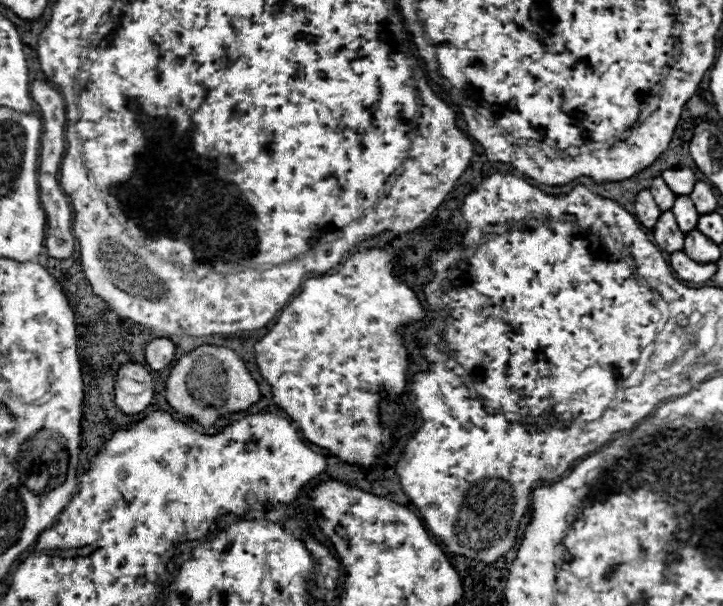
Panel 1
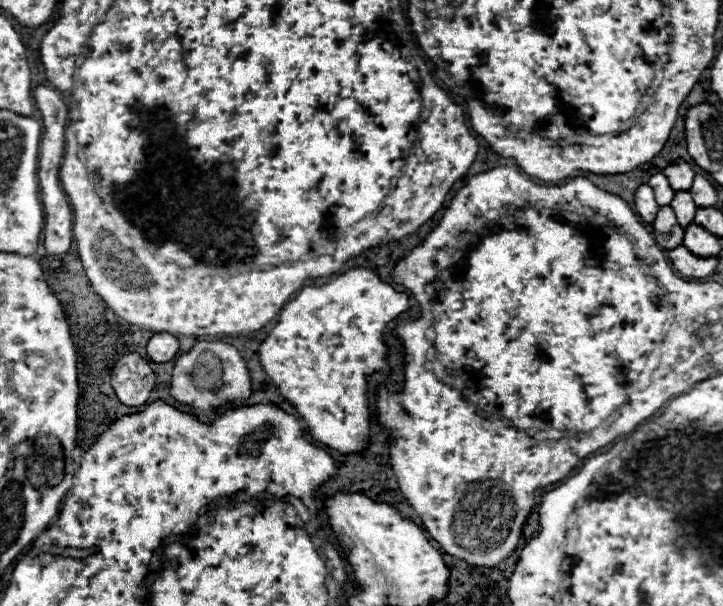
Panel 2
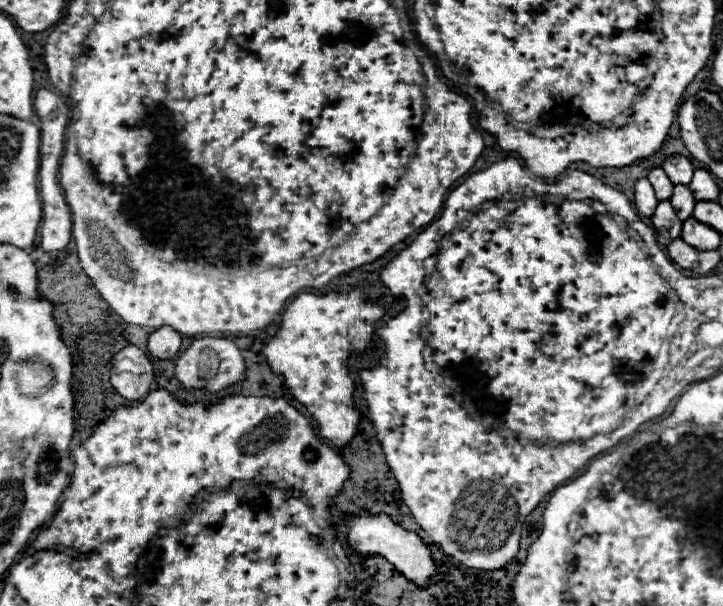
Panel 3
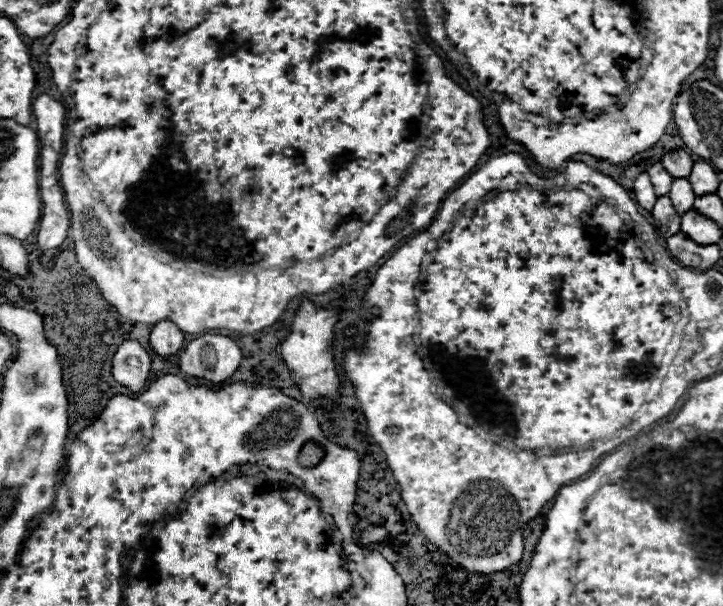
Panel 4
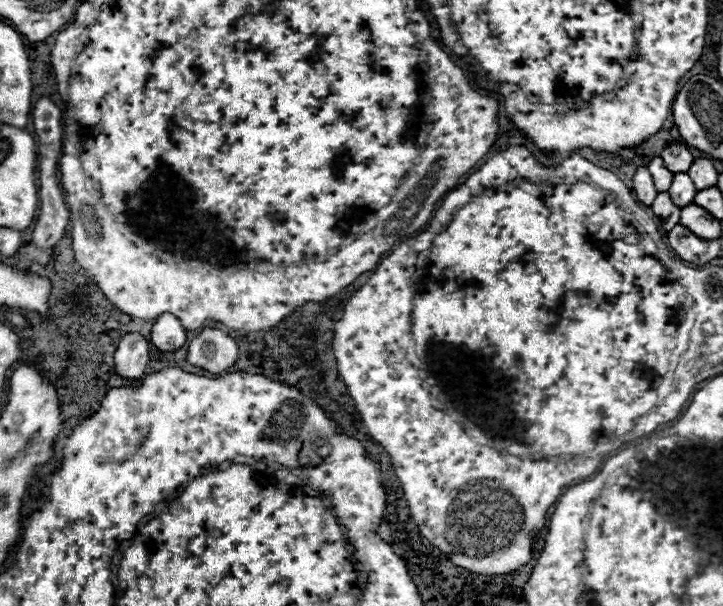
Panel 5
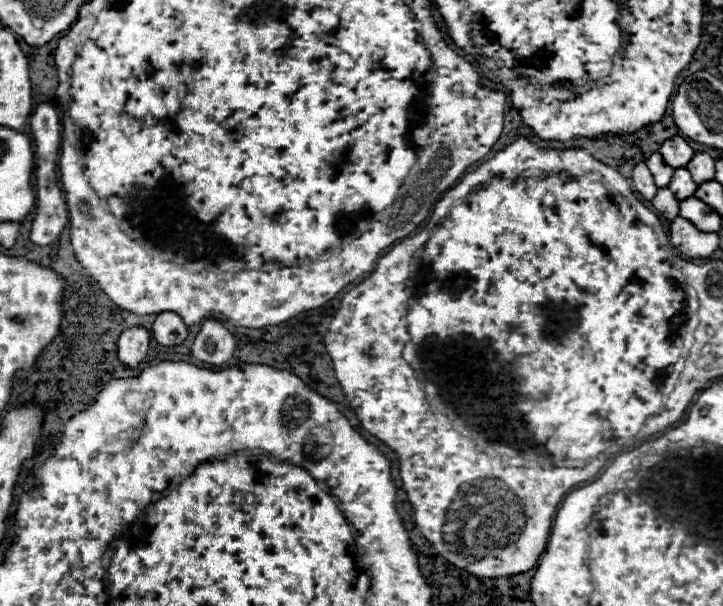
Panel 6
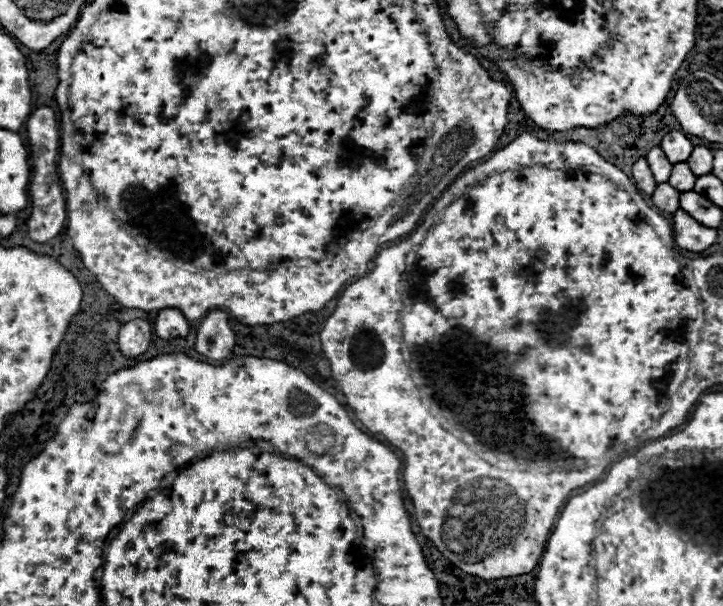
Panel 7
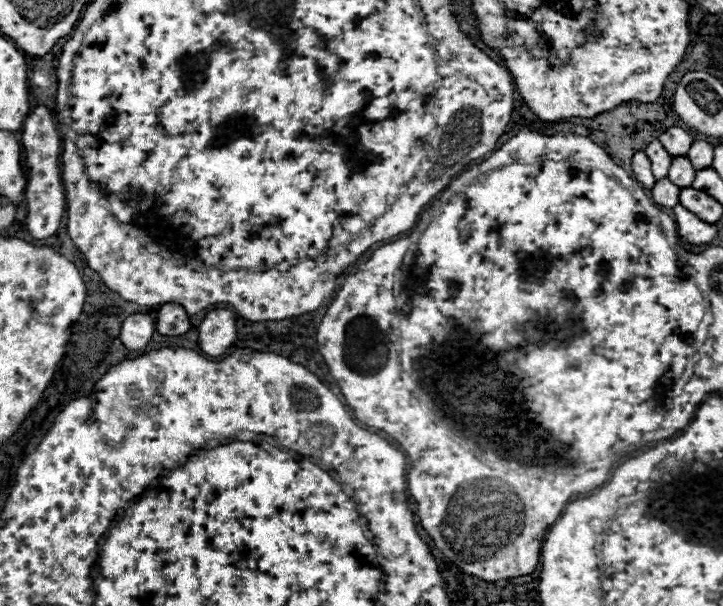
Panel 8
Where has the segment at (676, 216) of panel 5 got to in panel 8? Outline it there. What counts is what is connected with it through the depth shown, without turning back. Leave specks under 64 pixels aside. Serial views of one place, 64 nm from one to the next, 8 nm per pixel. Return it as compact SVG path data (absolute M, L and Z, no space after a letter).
M662 178L654 184L652 188L652 198L656 204L660 206L666 206L666 208L674 208L678 204L678 194L680 194L680 188L674 186L670 182L670 178Z

